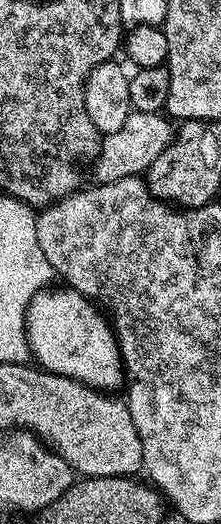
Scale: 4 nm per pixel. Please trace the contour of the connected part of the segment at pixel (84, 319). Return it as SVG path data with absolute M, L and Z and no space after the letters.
M47 288L35 296L26 313L26 339L30 345L33 361L50 374L59 374L76 382L82 382L86 386L91 386L93 390L117 391L117 386L123 385L124 382L124 367L117 337L110 329L109 323L92 310L94 308L90 300L82 294L69 288L54 289Z

